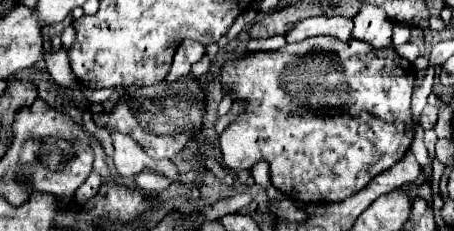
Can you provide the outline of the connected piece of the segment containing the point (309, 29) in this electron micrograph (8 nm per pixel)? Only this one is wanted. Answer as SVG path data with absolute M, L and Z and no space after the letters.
M310 17L294 25L292 31L288 31L284 37L286 41L302 41L306 37L316 37L316 35L332 35L340 41L350 39L352 35L352 21L344 17Z

